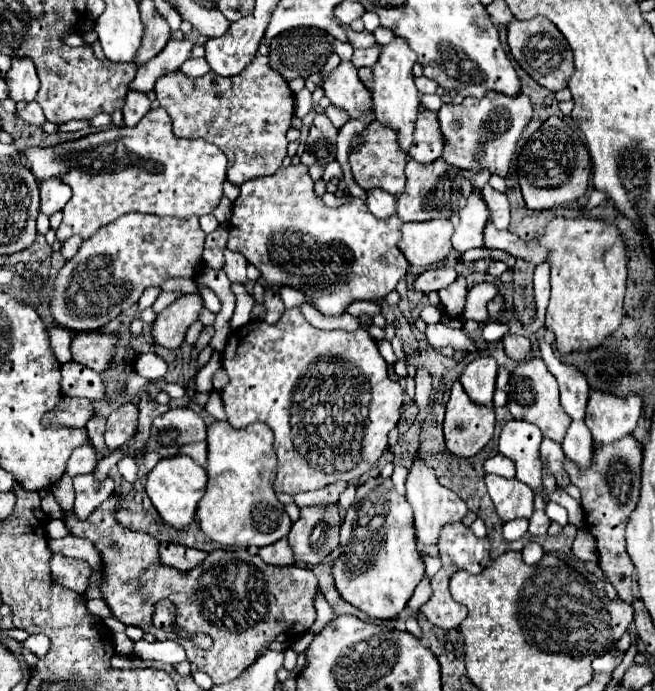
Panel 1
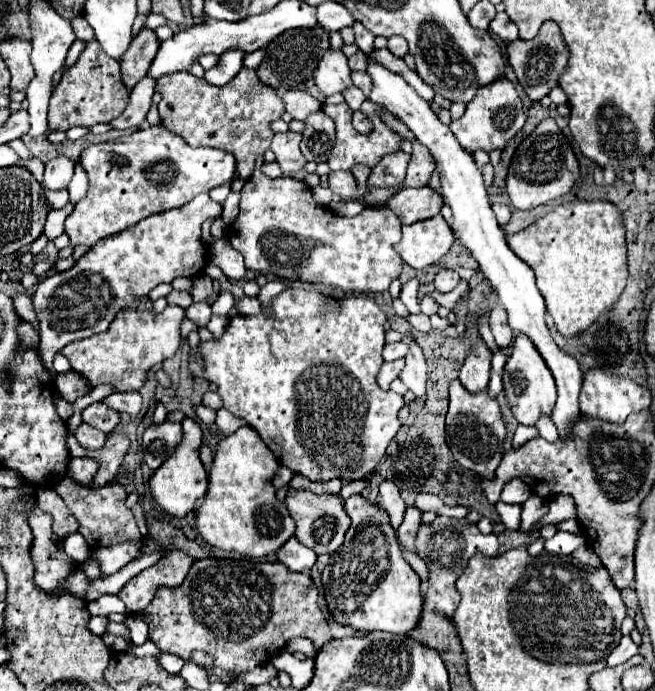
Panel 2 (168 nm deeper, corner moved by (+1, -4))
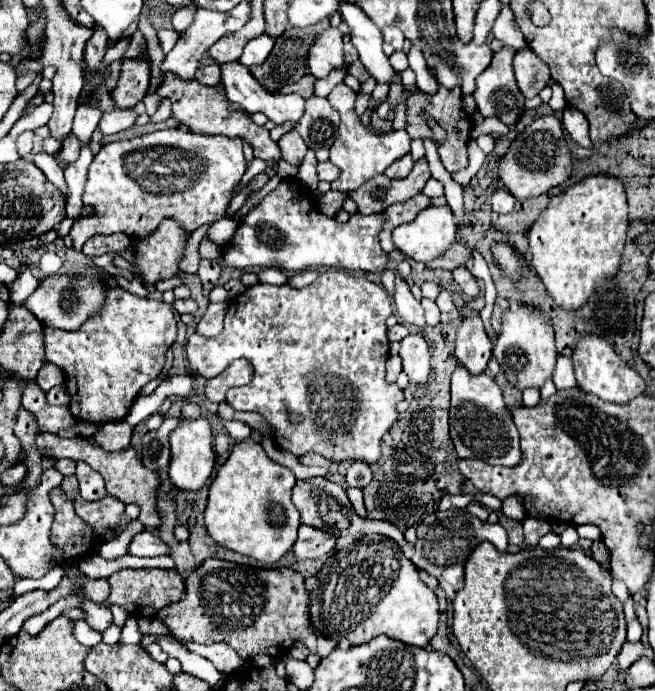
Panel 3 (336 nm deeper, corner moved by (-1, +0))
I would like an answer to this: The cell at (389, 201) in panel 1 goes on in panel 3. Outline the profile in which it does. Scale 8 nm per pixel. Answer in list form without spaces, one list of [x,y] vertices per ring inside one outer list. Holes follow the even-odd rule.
[[[331,161],[319,163],[319,165],[317,165],[317,173],[319,173],[319,179],[329,181],[329,183],[333,183],[333,181],[339,177],[339,169],[337,169]]]

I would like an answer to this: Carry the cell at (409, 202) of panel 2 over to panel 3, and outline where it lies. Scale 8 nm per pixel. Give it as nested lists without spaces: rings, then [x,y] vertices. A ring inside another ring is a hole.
[[[419,193],[419,195],[411,197],[407,203],[395,203],[391,207],[387,207],[387,211],[385,211],[387,227],[393,229],[393,227],[397,227],[401,223],[413,221],[419,215],[419,211],[427,209],[429,205],[431,205],[431,199],[427,195],[423,195],[423,193]]]

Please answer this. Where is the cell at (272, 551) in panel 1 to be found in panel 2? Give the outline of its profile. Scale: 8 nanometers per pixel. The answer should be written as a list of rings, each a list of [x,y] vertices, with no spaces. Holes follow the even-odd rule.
[[[295,537],[289,539],[289,543],[285,543],[285,547],[281,547],[281,551],[277,553],[279,563],[283,563],[285,567],[289,567],[291,571],[305,571],[311,569],[317,561],[317,553],[305,545],[301,545]]]

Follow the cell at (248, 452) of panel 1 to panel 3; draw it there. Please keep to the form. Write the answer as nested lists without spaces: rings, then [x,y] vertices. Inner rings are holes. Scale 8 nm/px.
[[[251,439],[235,443],[231,455],[219,467],[209,485],[205,507],[205,527],[209,535],[217,545],[249,555],[257,561],[279,561],[293,547],[299,529],[299,511],[291,503],[293,485],[293,473],[271,461],[259,443]]]

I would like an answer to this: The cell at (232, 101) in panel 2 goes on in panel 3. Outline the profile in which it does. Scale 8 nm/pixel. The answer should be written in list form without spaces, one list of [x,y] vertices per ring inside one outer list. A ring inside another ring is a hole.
[[[167,75],[163,85],[157,91],[159,95],[165,95],[171,101],[171,111],[173,111],[173,119],[179,121],[181,127],[187,127],[193,133],[201,133],[201,135],[225,135],[225,137],[239,137],[243,141],[247,141],[253,147],[255,157],[267,161],[267,163],[275,163],[281,159],[279,147],[277,143],[269,137],[269,131],[265,127],[259,127],[257,123],[253,123],[249,113],[243,111],[231,111],[229,109],[229,99],[227,95],[223,95],[223,87],[203,87],[199,85],[195,79],[185,81],[185,79],[175,79],[175,75]]]

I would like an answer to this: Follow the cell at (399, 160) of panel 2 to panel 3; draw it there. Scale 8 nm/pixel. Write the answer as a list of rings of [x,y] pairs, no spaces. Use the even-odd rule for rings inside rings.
[[[407,153],[407,155],[399,157],[395,163],[391,163],[391,167],[387,167],[385,175],[387,175],[389,179],[403,179],[403,177],[407,177],[407,175],[411,173],[411,169],[413,169],[413,159],[411,159],[411,155]]]

